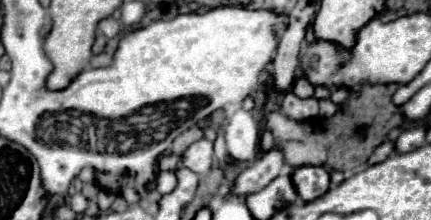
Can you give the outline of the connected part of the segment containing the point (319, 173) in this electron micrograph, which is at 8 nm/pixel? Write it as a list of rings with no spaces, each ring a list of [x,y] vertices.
[[[302,165],[302,167],[294,169],[292,183],[302,201],[314,201],[316,197],[320,197],[322,193],[328,191],[330,175],[324,167]]]

